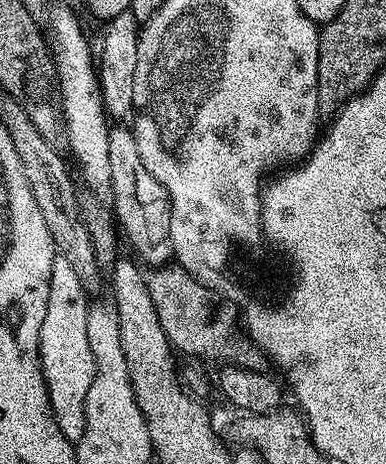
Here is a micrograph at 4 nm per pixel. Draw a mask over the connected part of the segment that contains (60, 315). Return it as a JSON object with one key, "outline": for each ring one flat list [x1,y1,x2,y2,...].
{"outline":[[56,264,48,284,48,308,44,308,44,324,40,324,38,359,48,388,48,400,60,432,71,440,82,437,86,423,84,404,94,379,92,348,88,348,88,295,79,287,76,272,65,264]]}

